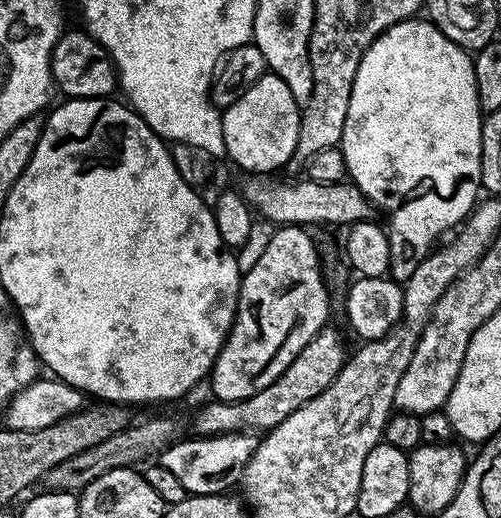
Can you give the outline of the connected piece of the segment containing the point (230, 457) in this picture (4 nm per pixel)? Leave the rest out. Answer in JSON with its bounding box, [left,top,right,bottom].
[159,433,258,495]

